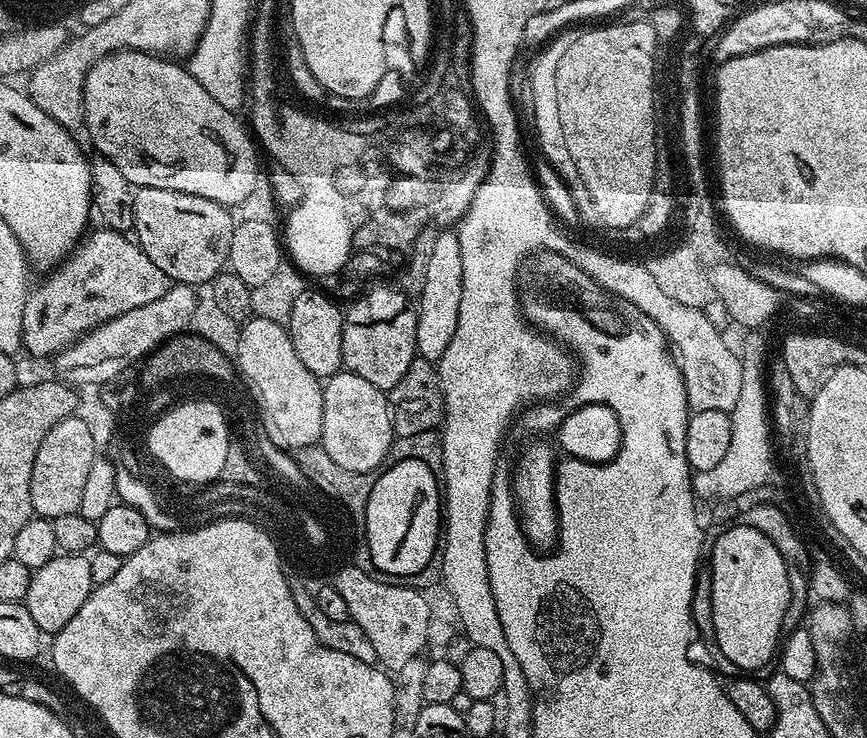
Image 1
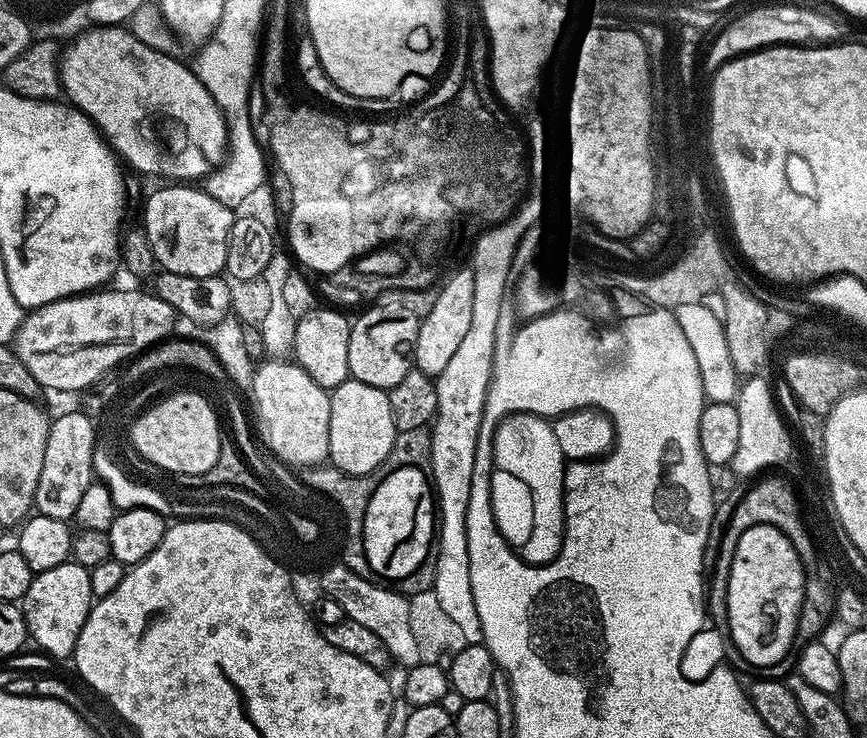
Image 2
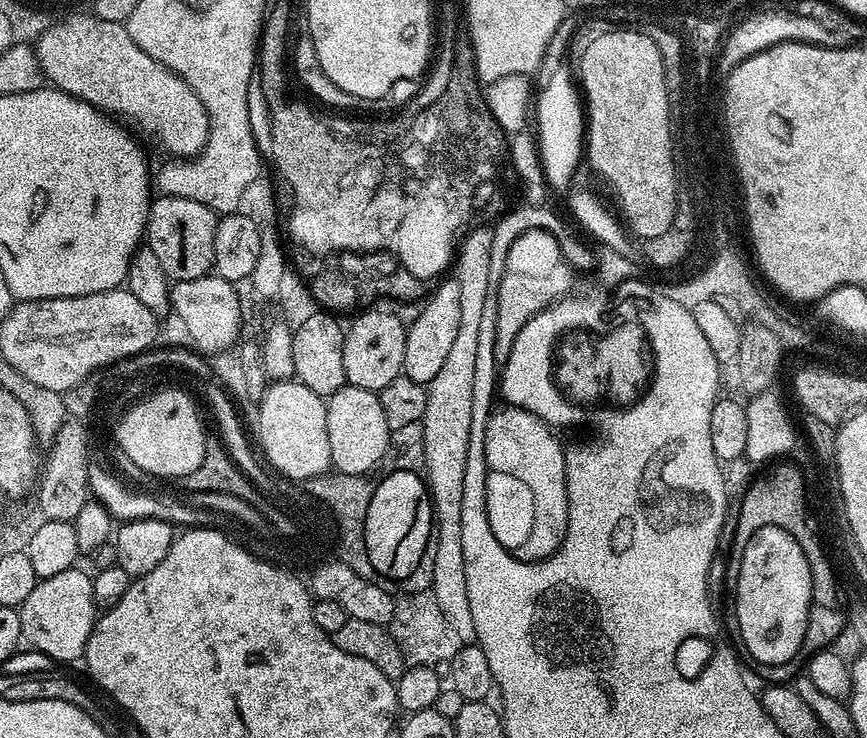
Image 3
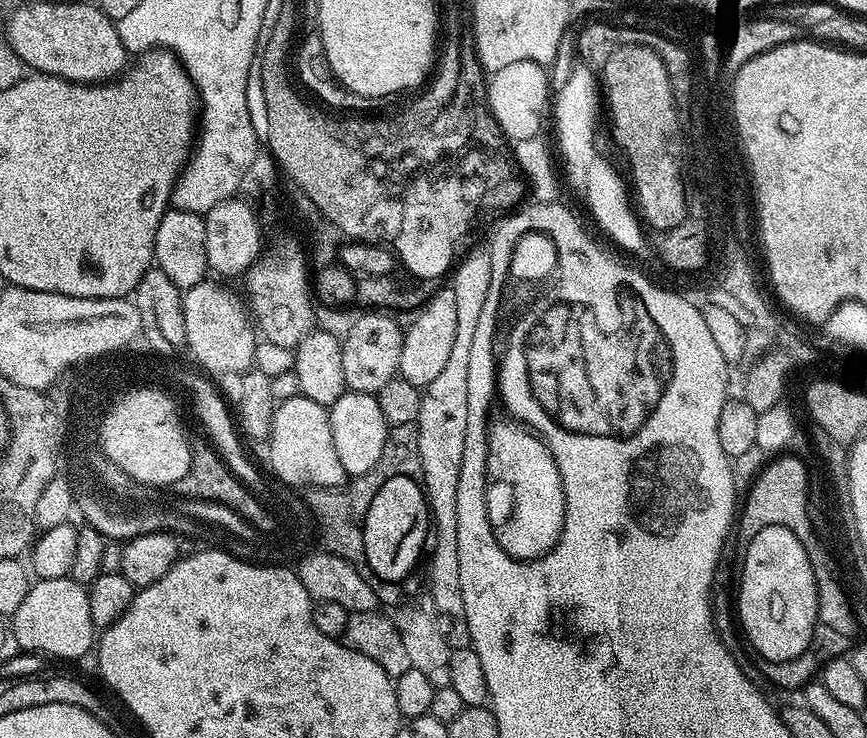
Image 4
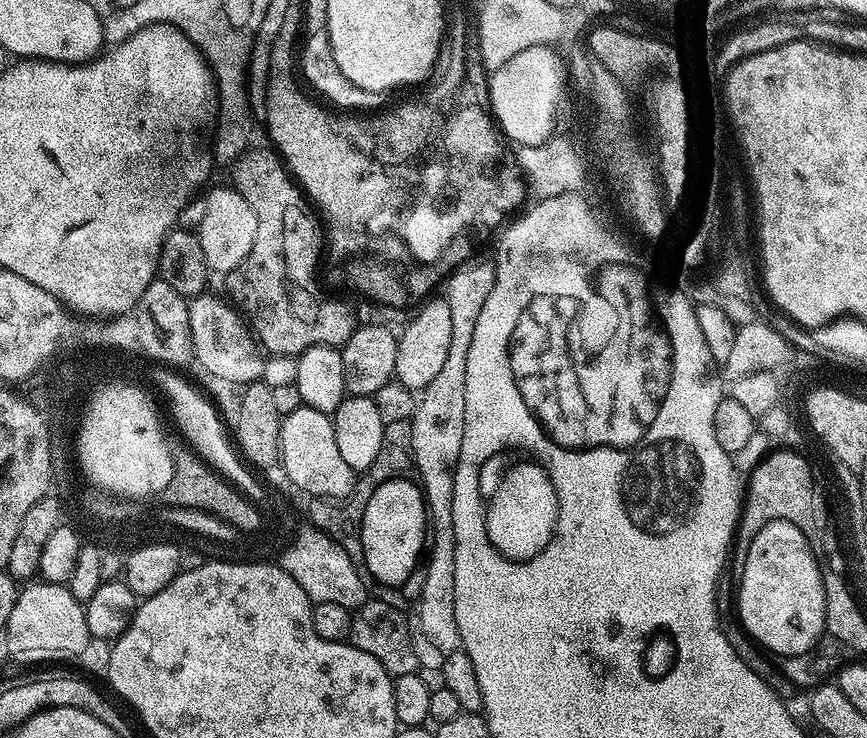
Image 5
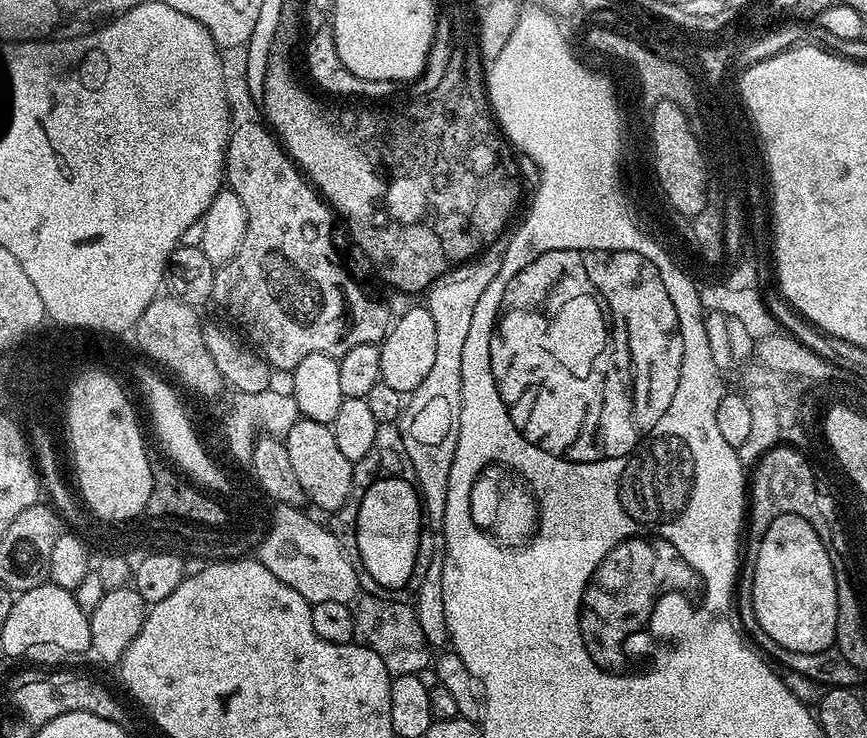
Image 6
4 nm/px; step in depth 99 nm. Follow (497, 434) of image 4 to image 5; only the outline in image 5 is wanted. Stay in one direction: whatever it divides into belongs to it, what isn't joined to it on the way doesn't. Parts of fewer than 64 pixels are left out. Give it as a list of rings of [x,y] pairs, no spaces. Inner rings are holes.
[[[524,462],[510,469],[485,509],[487,536],[500,556],[523,562],[531,560],[547,546],[555,532],[557,494],[552,480],[538,464]]]

